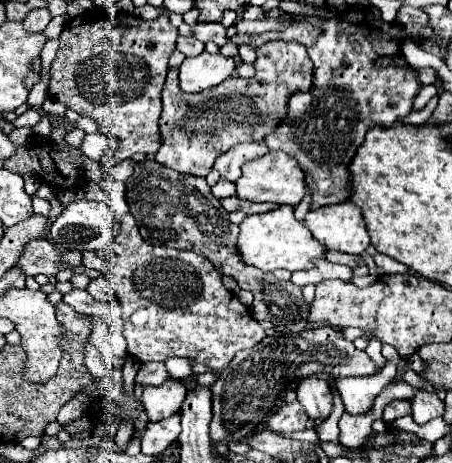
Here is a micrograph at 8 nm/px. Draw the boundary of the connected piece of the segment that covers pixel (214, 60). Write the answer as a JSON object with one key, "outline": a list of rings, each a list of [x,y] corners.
{"outline":[[[200,53],[196,57],[184,59],[180,65],[180,89],[186,93],[204,91],[222,83],[234,69],[234,59],[220,53]]]}

